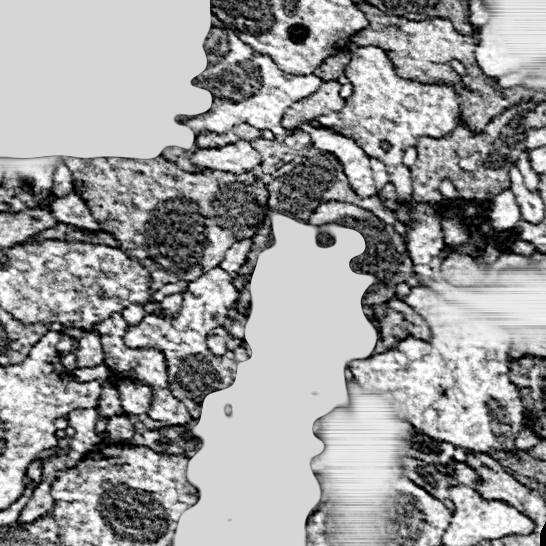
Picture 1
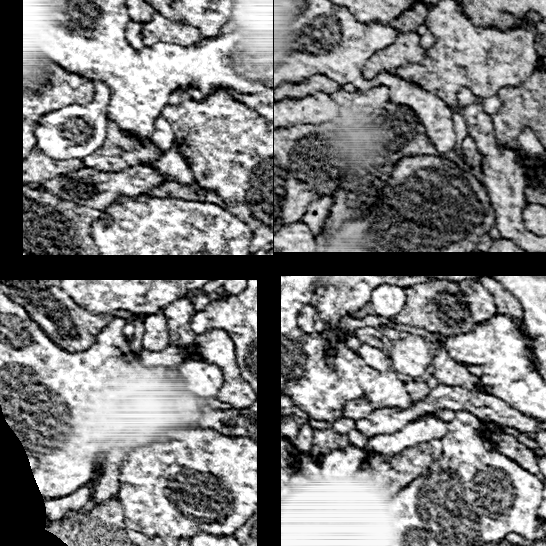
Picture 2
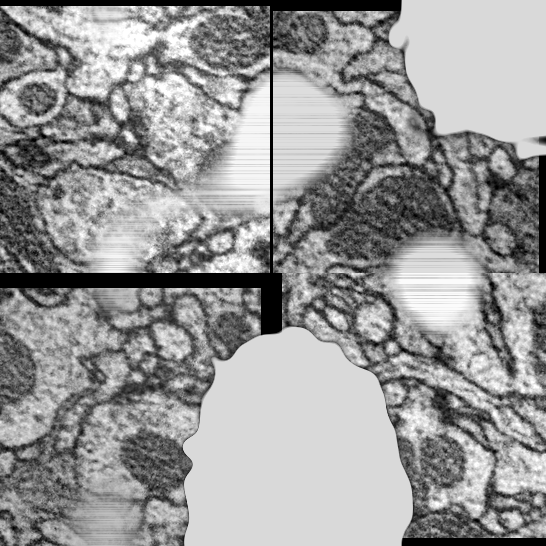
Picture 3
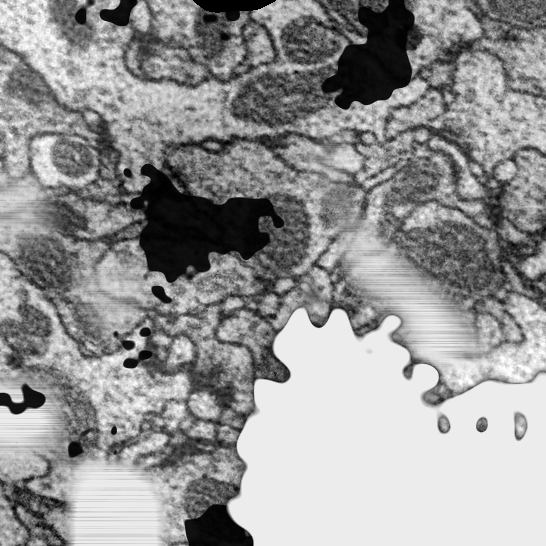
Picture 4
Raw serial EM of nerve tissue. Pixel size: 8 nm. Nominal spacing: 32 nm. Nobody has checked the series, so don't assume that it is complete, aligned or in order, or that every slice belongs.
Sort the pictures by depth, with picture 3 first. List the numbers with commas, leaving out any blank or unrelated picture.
3, 2, 1, 4

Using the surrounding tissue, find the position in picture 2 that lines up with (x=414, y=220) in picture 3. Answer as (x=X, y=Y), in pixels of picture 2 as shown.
(x=449, y=209)

